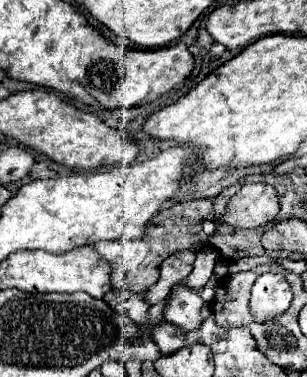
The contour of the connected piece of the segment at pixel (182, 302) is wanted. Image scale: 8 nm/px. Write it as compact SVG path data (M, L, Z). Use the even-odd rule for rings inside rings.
M176 284L166 298L164 318L182 330L196 330L202 324L200 308L204 300L186 284Z

